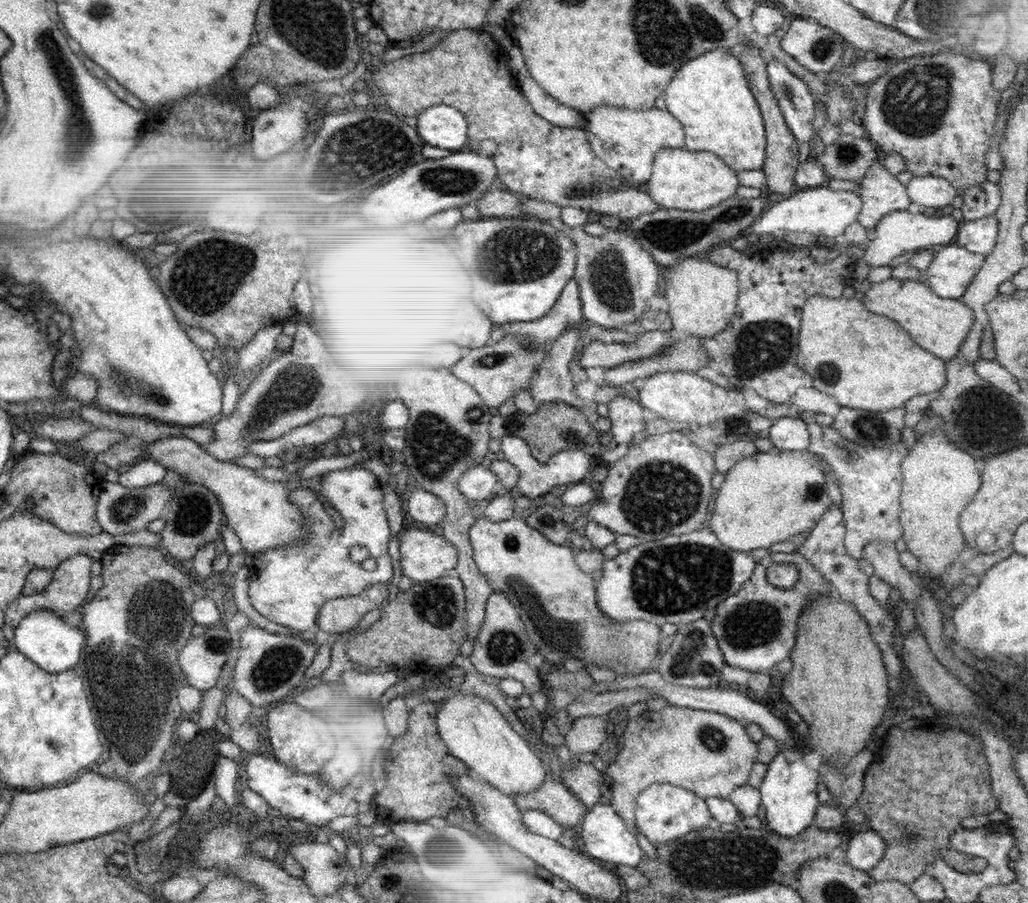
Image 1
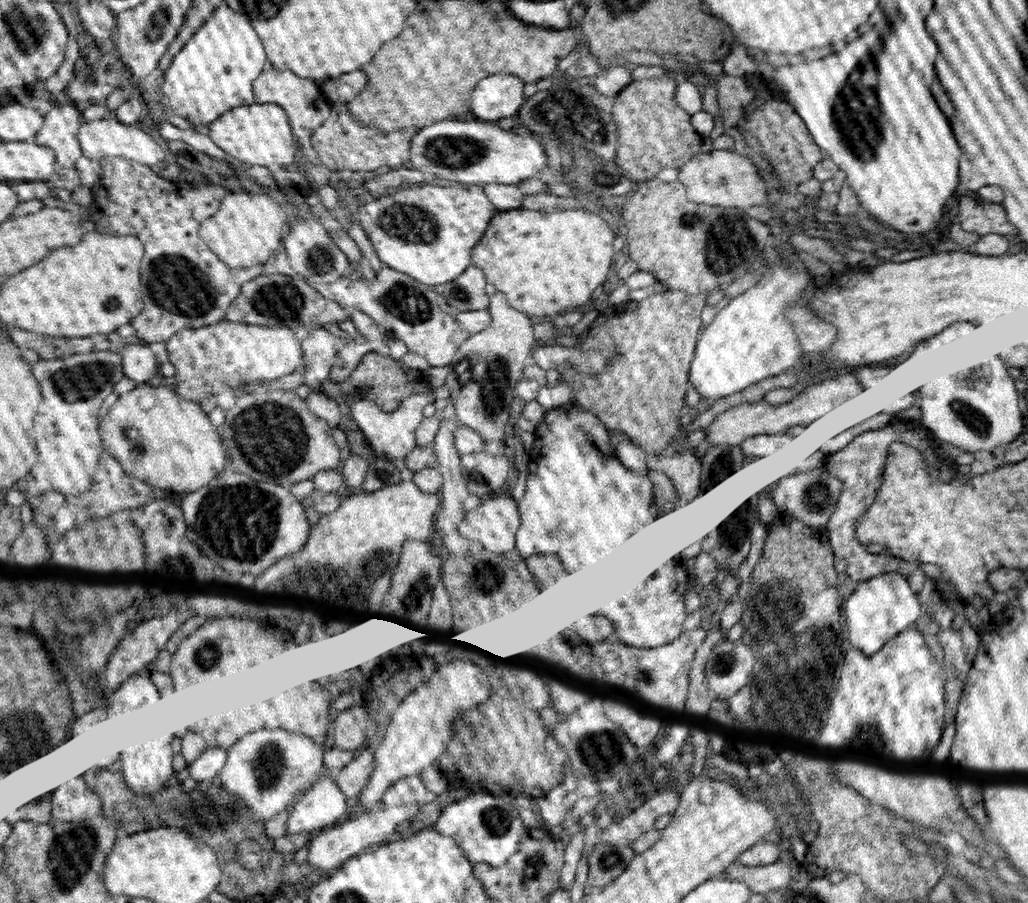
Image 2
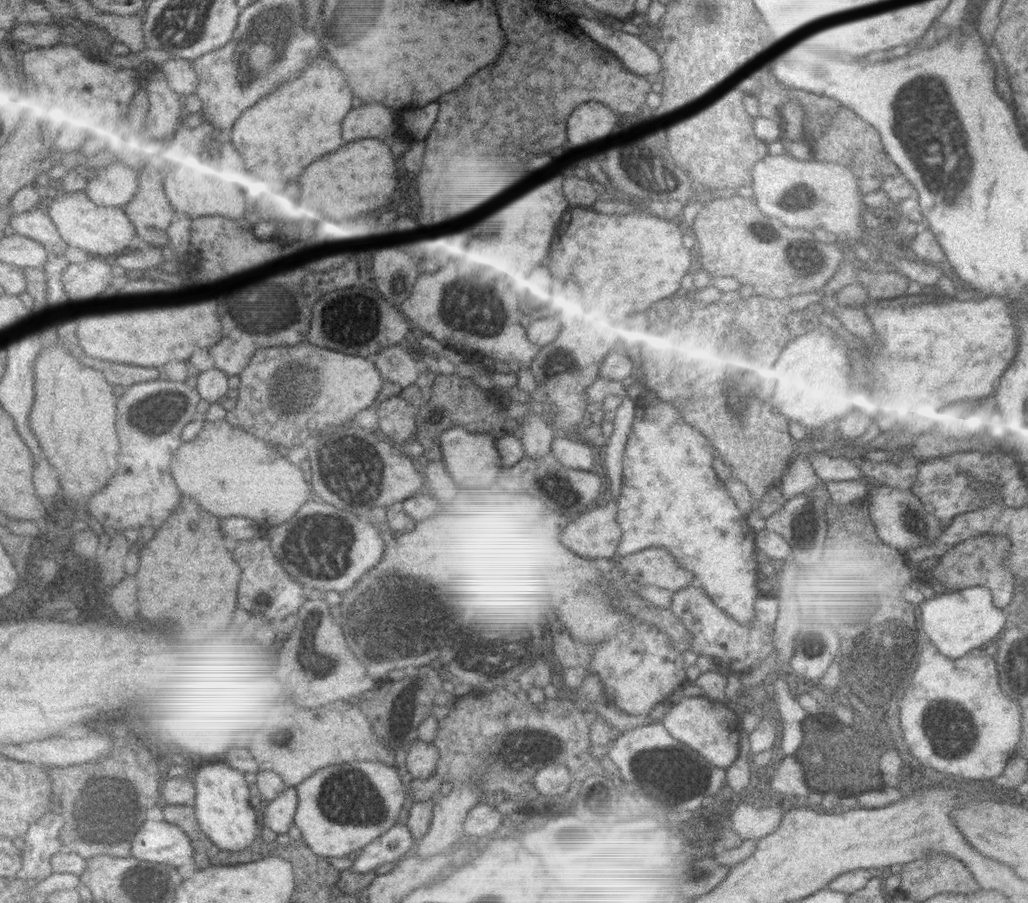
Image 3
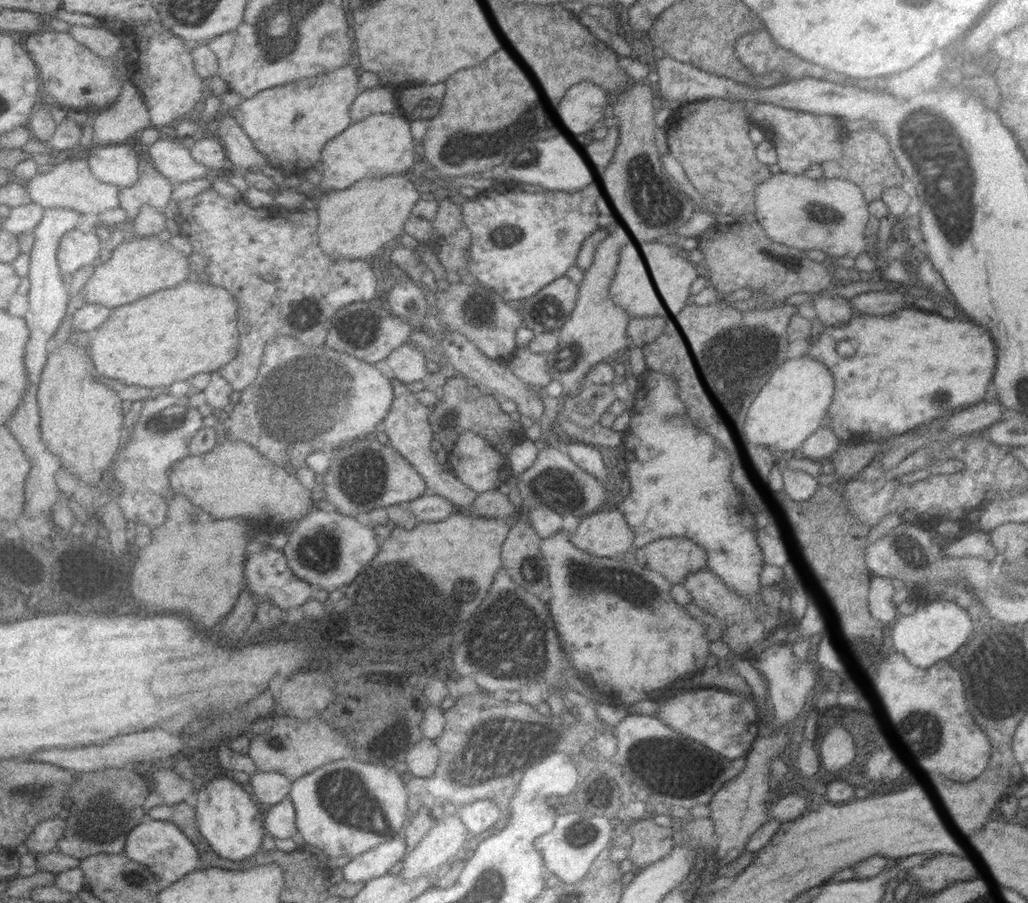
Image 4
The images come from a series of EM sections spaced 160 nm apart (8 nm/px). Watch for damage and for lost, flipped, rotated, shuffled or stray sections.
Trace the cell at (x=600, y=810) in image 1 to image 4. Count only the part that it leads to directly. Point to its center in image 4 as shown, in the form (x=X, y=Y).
(x=376, y=864)

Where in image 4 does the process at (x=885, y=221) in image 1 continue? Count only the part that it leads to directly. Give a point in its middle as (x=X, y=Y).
(x=71, y=185)

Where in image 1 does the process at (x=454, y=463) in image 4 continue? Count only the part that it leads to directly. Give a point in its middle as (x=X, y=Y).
(x=565, y=467)

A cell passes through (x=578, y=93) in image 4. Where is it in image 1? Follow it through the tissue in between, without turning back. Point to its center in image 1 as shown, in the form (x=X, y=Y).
(x=442, y=127)

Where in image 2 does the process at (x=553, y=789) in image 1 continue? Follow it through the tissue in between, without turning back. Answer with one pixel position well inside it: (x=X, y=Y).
(x=351, y=781)

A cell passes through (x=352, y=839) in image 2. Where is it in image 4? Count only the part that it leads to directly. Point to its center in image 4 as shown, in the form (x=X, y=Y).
(x=386, y=896)

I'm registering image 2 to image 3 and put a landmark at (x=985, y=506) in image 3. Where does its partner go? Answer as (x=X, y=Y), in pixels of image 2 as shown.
(x=902, y=480)

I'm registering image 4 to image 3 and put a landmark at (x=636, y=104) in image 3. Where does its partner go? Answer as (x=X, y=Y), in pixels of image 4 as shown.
(x=623, y=93)

